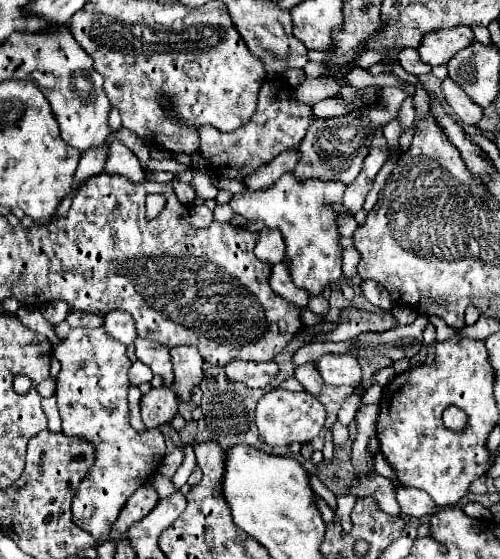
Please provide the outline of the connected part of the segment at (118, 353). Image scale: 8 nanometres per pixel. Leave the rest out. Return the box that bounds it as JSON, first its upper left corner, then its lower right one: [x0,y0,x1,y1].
[53,329,165,543]

